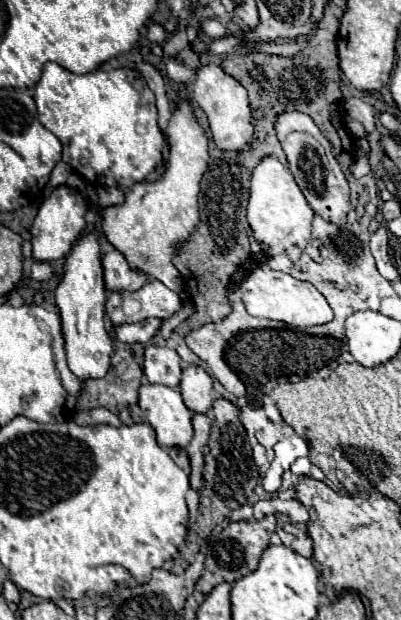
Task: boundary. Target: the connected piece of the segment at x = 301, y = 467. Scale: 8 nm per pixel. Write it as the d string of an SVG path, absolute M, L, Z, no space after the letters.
M298 458L294 464L292 464L292 474L294 476L310 476L310 460L308 458Z

